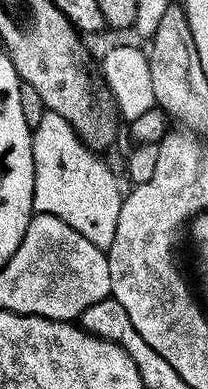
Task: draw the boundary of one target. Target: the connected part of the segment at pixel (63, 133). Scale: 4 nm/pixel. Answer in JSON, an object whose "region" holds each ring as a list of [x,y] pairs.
{"region":[[[49,110],[42,112],[43,116],[33,127],[31,148],[33,149],[33,165],[35,166],[35,192],[33,193],[33,208],[43,215],[56,215],[67,227],[72,227],[86,242],[104,249],[111,246],[113,233],[117,233],[117,217],[123,204],[124,192],[119,191],[119,179],[102,163],[96,152],[90,151],[83,144],[82,138],[76,135],[71,123],[65,121],[57,113]]]}

